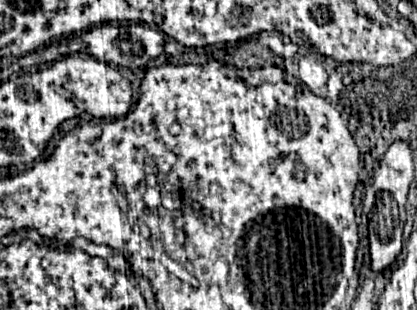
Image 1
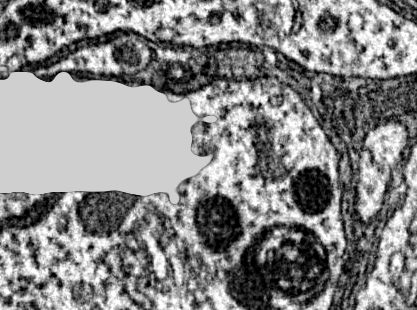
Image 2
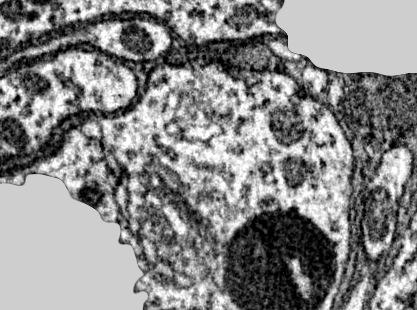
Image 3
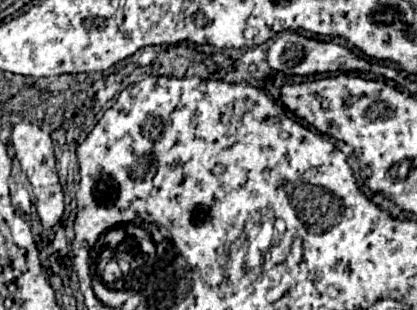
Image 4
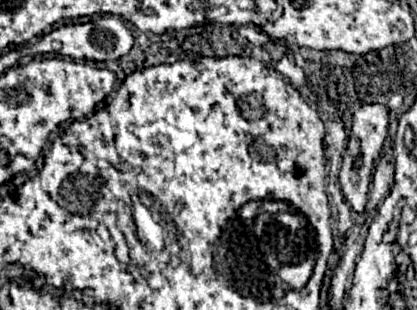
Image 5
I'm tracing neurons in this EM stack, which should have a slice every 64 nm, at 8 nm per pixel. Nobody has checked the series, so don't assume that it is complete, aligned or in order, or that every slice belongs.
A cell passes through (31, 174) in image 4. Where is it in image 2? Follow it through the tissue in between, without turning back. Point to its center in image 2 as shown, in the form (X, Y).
(384, 146)

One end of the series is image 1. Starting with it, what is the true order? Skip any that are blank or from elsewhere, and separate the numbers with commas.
1, 3, 5, 4, 2

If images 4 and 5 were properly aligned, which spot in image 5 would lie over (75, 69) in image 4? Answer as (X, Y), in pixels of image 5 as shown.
(325, 48)

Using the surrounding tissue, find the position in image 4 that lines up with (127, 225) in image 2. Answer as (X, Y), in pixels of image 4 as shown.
(289, 225)

